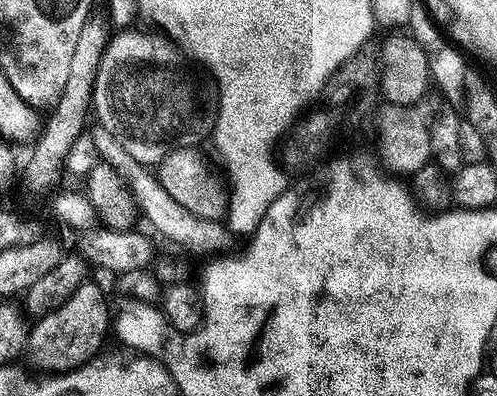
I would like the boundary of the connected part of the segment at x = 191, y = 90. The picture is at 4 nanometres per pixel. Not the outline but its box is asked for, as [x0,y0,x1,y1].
[92,28,220,164]

